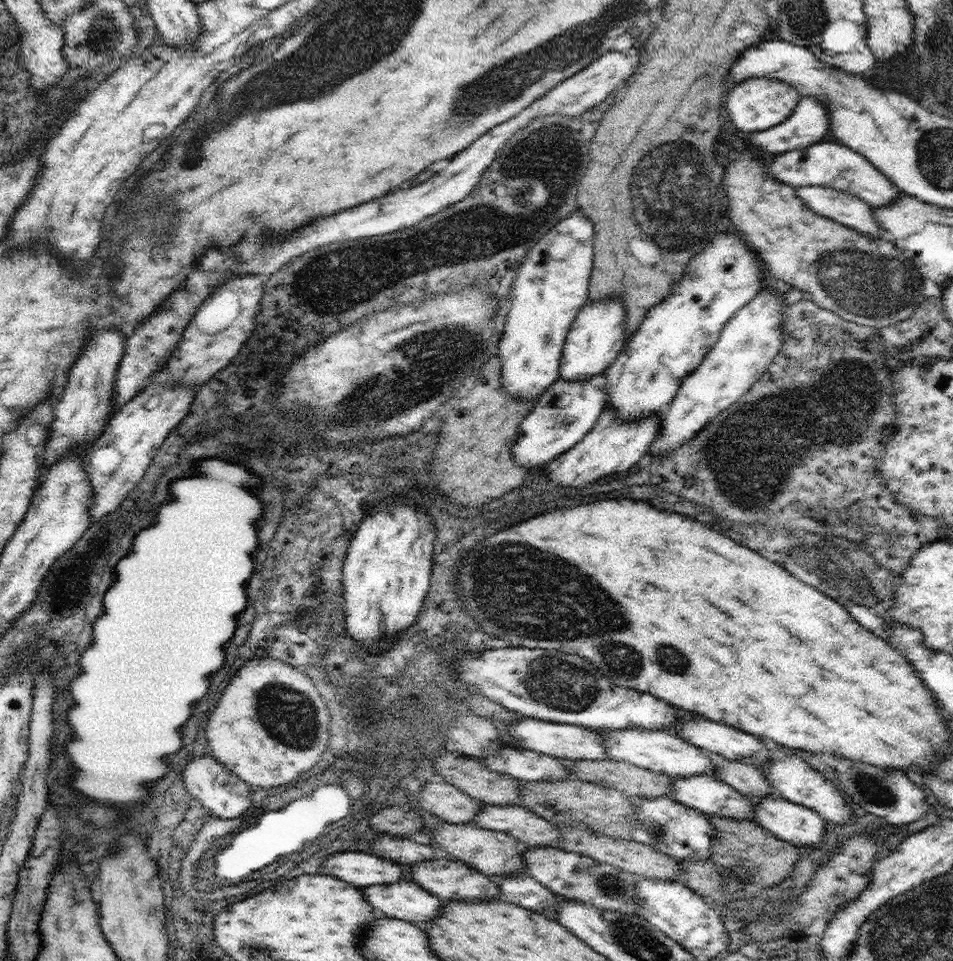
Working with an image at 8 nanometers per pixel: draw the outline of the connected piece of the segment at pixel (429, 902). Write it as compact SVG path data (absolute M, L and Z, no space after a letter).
M391 882L362 887L364 896L374 910L390 918L414 922L416 927L428 926L426 922L440 914L442 902L426 892L415 882Z

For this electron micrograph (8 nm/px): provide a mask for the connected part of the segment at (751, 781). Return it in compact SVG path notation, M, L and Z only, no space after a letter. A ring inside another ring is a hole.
M718 754L713 755L712 759L715 762L714 776L718 780L732 785L745 797L756 801L757 798L764 798L771 793L776 793L759 767L734 762Z

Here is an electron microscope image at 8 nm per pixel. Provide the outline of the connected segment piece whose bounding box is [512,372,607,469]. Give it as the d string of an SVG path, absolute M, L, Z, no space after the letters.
M605 372L590 380L572 381L558 379L549 386L523 418L512 448L513 458L524 468L532 468L555 460L572 449L592 430L607 404L607 380Z

